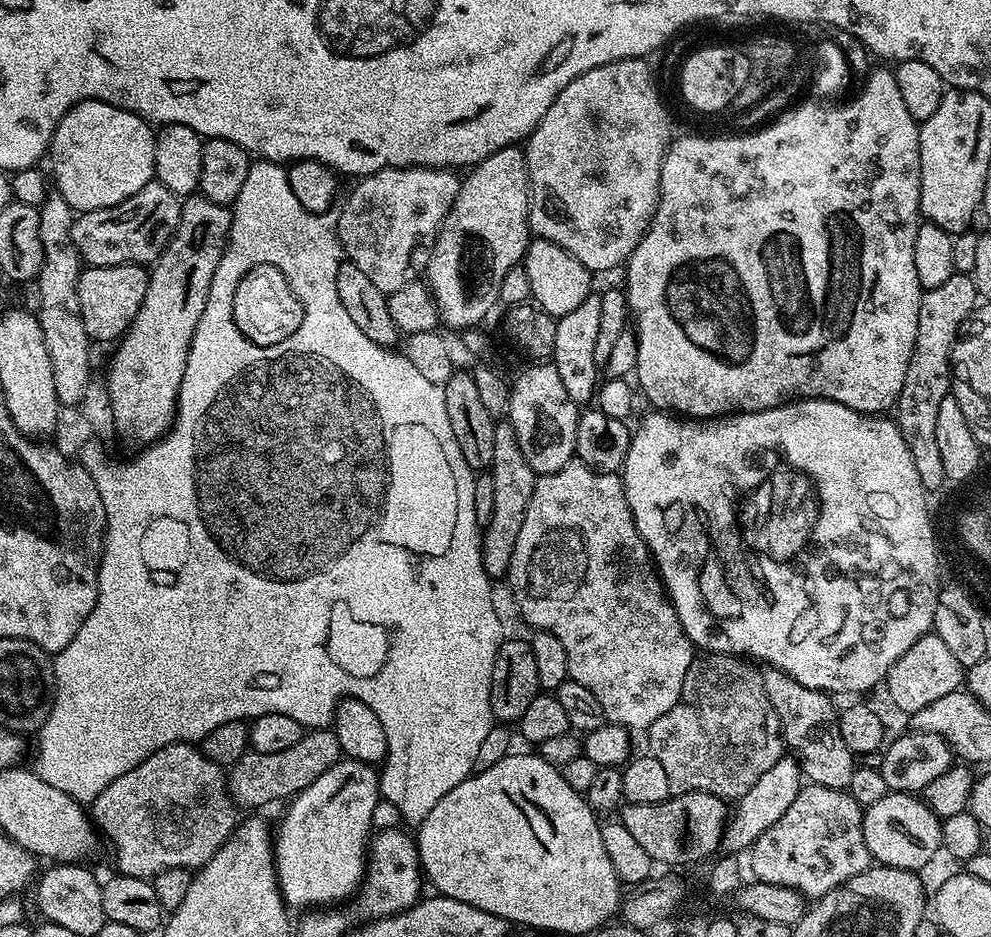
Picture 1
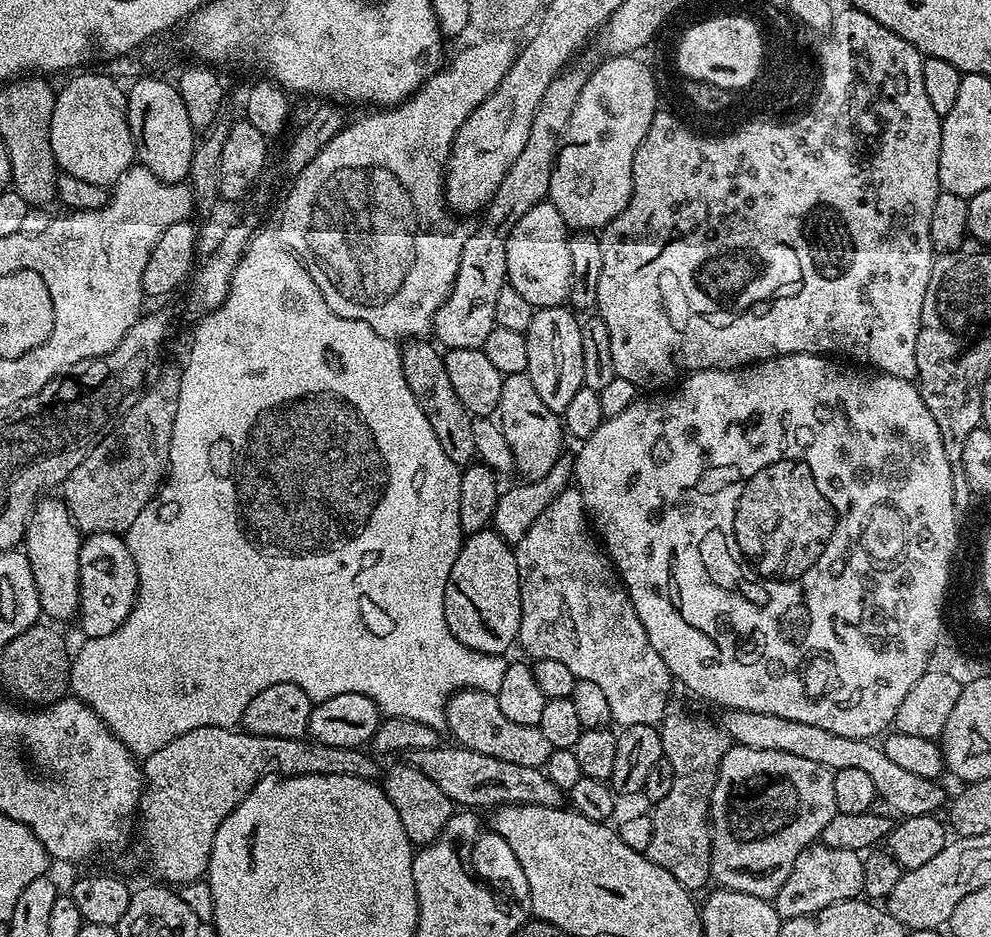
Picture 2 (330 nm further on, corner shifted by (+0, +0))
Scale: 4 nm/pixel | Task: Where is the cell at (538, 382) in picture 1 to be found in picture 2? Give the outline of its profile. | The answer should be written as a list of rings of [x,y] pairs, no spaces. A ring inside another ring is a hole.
[[[571,307],[538,308],[534,322],[526,333],[527,376],[538,390],[538,395],[550,410],[563,414],[566,406],[574,399],[574,394],[584,387],[582,374],[582,330],[581,321],[576,320],[577,313]]]

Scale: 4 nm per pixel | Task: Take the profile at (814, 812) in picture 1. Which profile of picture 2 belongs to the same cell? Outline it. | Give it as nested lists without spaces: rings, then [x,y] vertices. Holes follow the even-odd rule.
[[[813,842],[798,854],[794,862],[794,870],[790,870],[790,878],[782,882],[782,890],[778,890],[774,901],[777,914],[784,920],[799,916],[814,916],[818,910],[826,910],[826,906],[834,906],[834,902],[857,899],[864,890],[864,856],[854,850],[826,846],[823,842]]]

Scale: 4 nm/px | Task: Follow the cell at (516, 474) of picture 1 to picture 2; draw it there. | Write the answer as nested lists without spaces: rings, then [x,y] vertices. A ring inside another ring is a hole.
[[[527,373],[505,376],[497,415],[501,432],[510,444],[515,471],[521,472],[528,482],[550,474],[550,466],[554,466],[562,454],[560,447],[566,441],[566,433],[561,417],[542,401]]]

